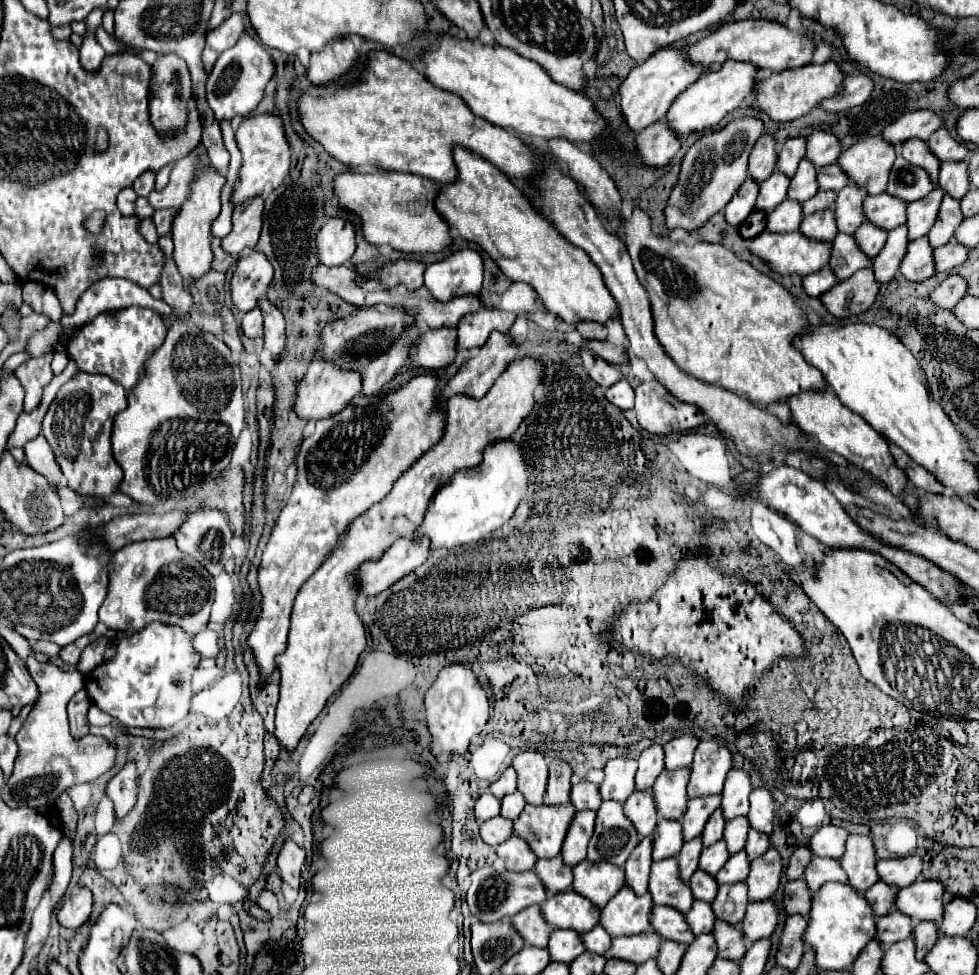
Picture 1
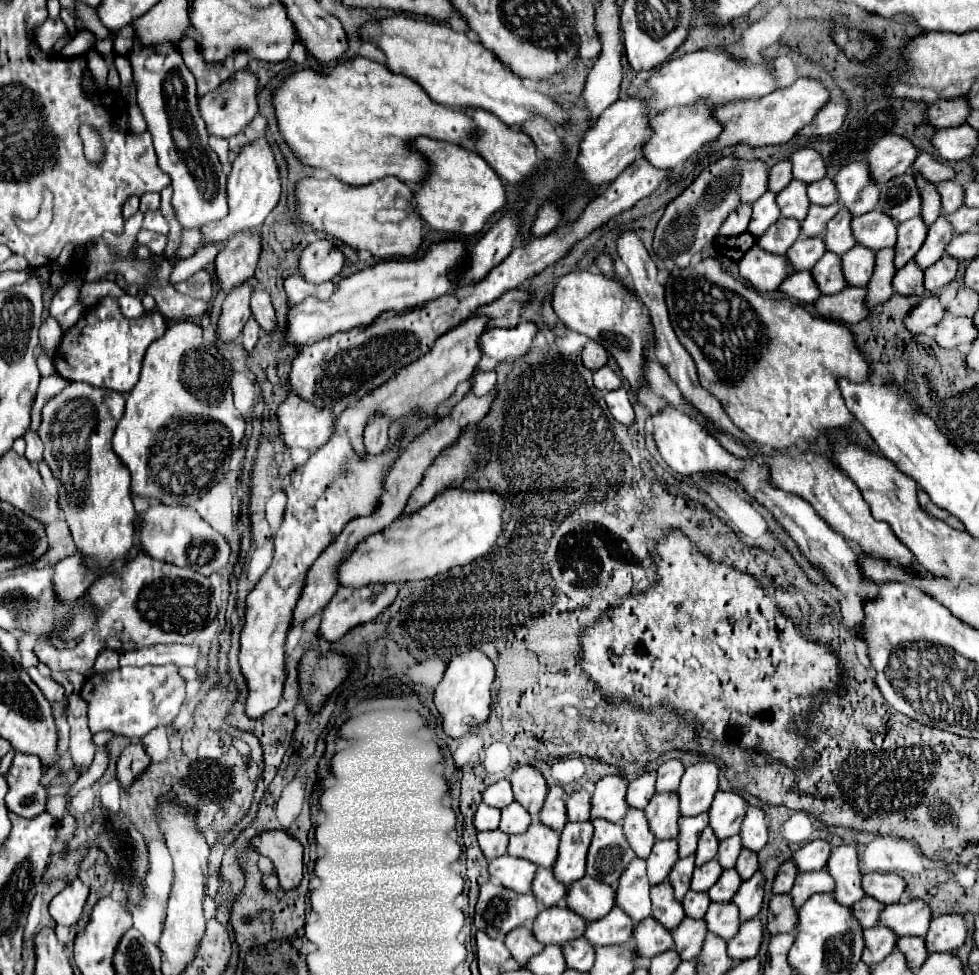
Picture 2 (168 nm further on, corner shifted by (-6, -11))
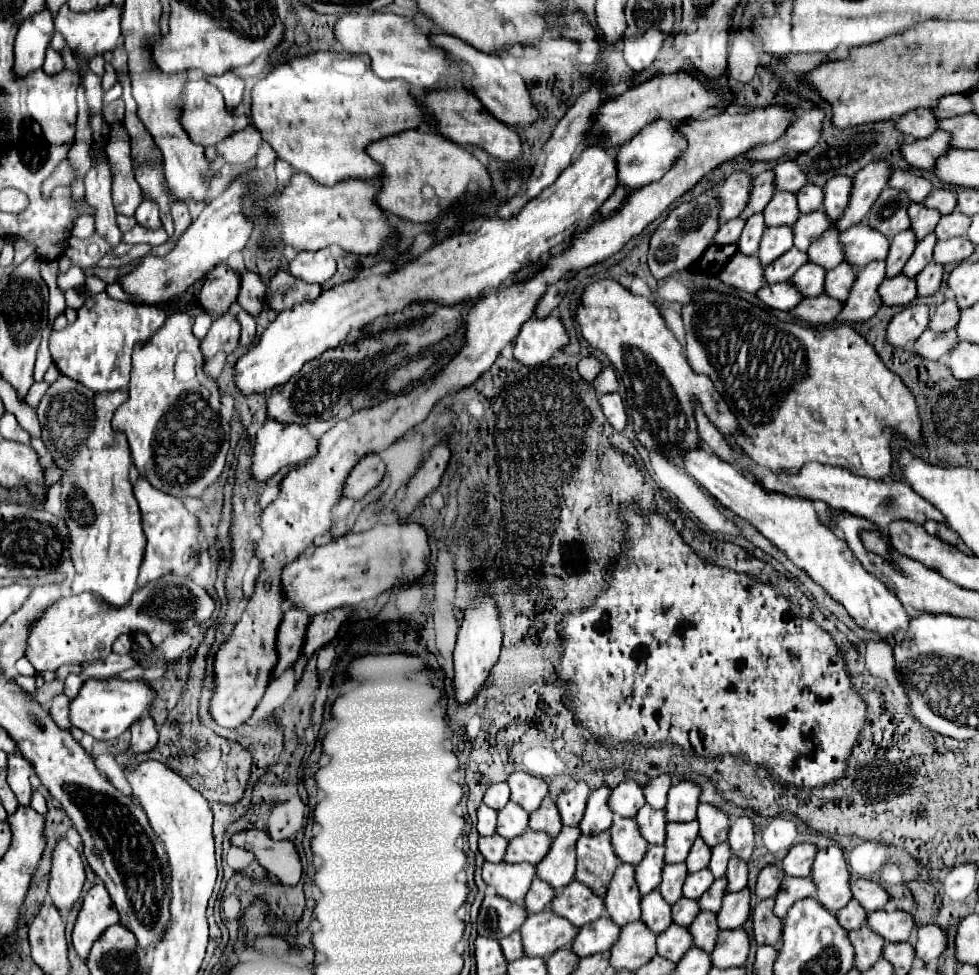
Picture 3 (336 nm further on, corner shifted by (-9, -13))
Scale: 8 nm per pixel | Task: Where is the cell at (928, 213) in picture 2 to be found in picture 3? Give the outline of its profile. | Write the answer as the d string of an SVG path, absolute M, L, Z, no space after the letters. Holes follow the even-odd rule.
M911 204L907 208L907 216L911 220L911 230L915 232L917 242L921 242L927 234L931 234L941 218L941 214L937 210L929 210L923 204Z

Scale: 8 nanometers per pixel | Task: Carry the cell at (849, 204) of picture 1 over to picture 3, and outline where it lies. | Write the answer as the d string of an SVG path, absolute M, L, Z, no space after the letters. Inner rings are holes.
M829 228L825 234L821 234L811 248L807 250L809 262L819 264L825 270L831 270L843 262L843 248L839 244L839 232L835 228Z

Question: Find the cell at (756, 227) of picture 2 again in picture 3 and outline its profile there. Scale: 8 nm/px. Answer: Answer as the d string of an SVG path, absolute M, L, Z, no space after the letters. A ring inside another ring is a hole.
M755 214L747 220L739 240L737 240L737 252L747 254L747 256L755 256L759 242L761 242L761 234L765 232L765 224L763 224L763 214Z

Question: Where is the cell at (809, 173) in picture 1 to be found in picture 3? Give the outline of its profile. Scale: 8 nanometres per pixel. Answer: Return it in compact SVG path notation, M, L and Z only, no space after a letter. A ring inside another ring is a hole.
M775 192L767 208L763 210L763 218L767 226L793 226L799 218L799 208L795 194L791 192Z

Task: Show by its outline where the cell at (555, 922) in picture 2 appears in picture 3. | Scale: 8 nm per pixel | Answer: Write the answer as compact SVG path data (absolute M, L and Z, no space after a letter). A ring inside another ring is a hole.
M543 910L527 916L519 932L527 956L547 958L559 948L569 946L577 934L577 928L551 910Z

